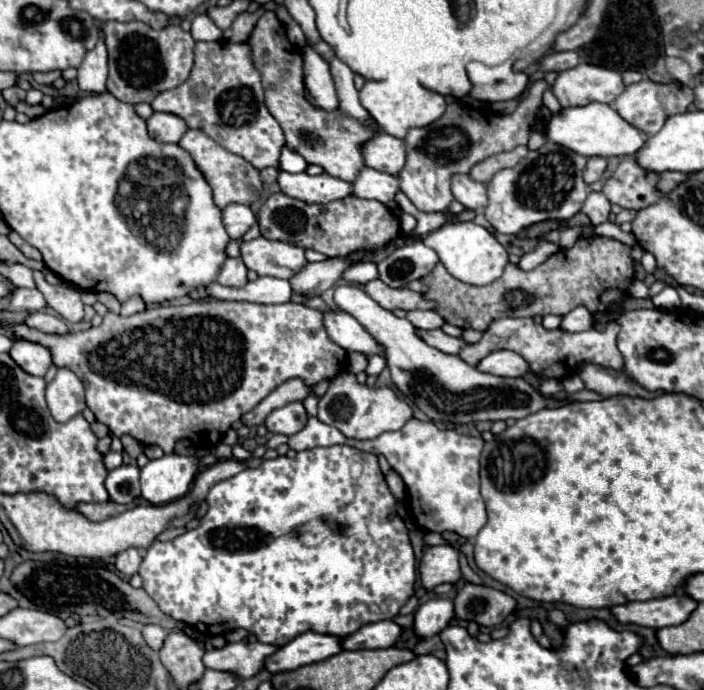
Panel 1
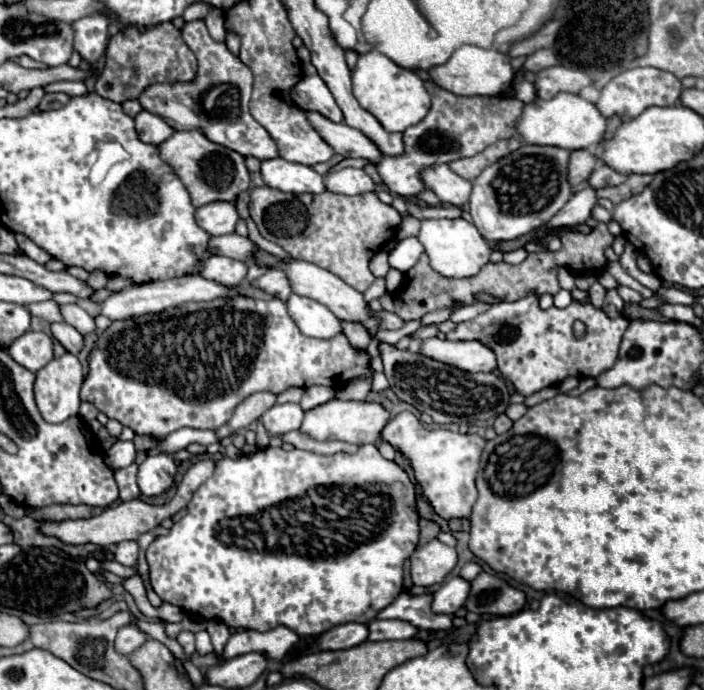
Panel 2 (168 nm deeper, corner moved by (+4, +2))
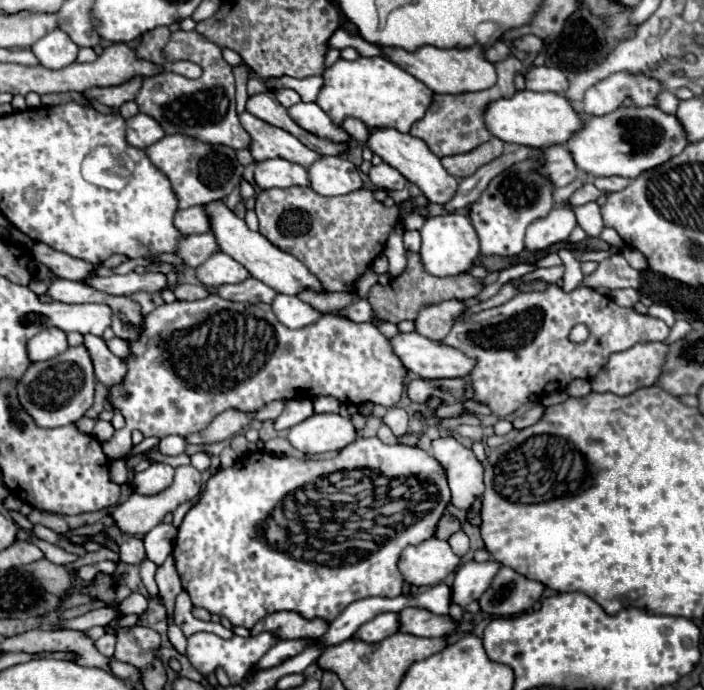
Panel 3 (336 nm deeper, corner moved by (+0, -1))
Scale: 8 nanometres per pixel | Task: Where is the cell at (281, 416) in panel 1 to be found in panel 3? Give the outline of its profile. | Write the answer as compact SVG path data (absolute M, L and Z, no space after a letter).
M290 399L290 401L286 401L286 407L284 407L282 415L274 421L274 425L276 425L276 429L290 429L290 427L302 423L304 419L308 419L310 415L314 415L312 399Z

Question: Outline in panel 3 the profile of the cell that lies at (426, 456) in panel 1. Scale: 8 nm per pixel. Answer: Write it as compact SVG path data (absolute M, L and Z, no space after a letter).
M440 437L432 443L432 455L446 467L452 505L468 509L476 497L484 493L484 469L472 449L458 443L454 437Z

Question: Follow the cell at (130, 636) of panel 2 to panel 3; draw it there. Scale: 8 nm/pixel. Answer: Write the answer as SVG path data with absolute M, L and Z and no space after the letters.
M102 635L100 639L94 641L94 647L96 647L104 657L112 657L112 655L114 655L114 635Z

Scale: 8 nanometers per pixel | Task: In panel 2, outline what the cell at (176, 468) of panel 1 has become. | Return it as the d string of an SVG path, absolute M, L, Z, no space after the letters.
M156 454L148 456L138 468L138 486L144 496L160 496L176 482L178 466L172 456Z

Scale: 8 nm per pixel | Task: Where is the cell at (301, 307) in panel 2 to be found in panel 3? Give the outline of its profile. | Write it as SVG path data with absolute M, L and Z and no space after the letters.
M276 295L270 307L276 313L278 321L290 329L306 327L322 317L310 303L304 303L294 295Z

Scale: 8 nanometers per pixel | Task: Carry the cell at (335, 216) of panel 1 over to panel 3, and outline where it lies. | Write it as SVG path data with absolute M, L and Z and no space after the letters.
M286 187L286 189L266 189L256 197L256 213L260 219L260 233L270 239L272 245L278 249L294 255L298 261L302 261L312 275L318 277L324 291L348 291L350 285L354 285L360 275L368 269L368 265L382 255L388 235L398 221L398 205L386 207L380 201L374 199L372 191L358 189L346 195L336 197L324 197L316 191L310 191L310 187Z

